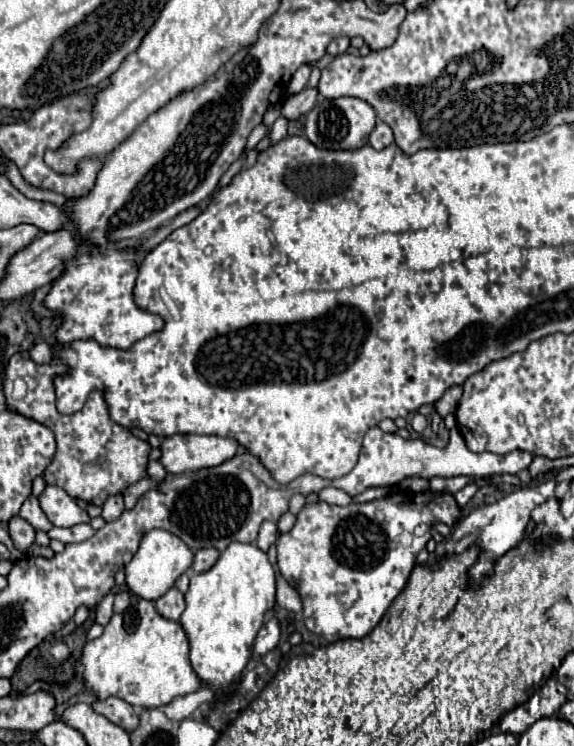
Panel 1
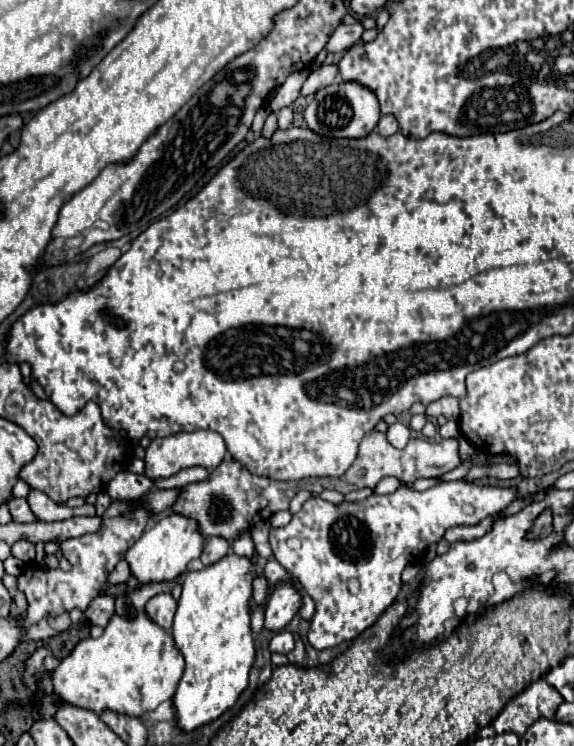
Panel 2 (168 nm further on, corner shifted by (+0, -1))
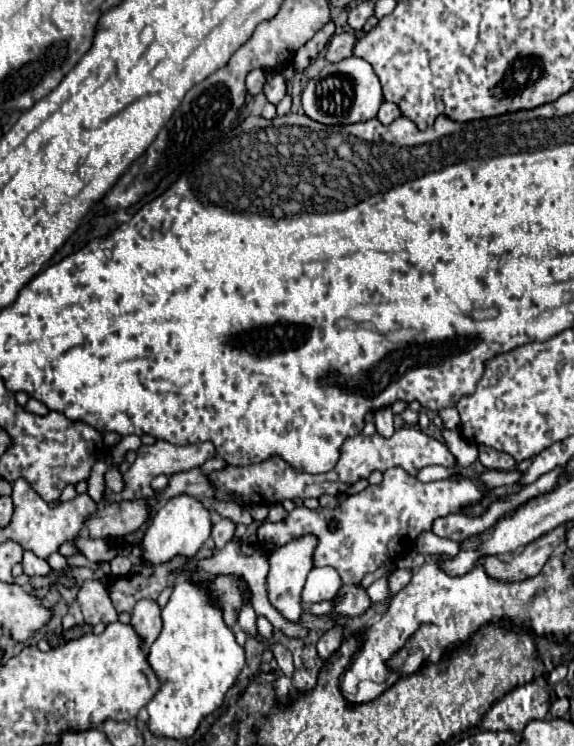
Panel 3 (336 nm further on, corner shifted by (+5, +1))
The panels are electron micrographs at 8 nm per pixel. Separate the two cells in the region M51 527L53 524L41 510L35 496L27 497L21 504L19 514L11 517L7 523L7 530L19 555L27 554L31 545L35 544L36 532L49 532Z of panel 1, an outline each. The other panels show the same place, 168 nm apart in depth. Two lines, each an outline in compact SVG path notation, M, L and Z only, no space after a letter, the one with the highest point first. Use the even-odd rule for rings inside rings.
M29 496L25 499L23 504L21 504L18 515L29 522L36 532L40 530L49 532L49 528L53 527L53 524L50 523L43 510L41 510L37 497L35 496Z
M18 514L9 519L7 530L9 530L11 540L18 549L19 555L27 554L31 545L35 544L36 530Z

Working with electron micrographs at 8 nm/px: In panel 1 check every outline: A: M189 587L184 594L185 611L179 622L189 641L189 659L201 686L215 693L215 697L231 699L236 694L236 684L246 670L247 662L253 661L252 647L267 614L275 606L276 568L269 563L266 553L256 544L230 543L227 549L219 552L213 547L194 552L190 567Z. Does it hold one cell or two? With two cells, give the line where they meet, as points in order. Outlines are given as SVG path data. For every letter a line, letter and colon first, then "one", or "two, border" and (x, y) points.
A: two, border (220, 552), (216, 561), (206, 570), (191, 573)

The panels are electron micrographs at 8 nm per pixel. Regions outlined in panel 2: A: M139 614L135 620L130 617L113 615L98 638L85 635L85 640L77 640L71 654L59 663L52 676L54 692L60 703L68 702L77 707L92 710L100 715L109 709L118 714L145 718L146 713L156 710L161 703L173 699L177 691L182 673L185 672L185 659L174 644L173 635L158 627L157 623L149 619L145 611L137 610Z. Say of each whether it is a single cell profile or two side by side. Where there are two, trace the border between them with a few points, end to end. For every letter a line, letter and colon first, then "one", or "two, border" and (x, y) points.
A: one

